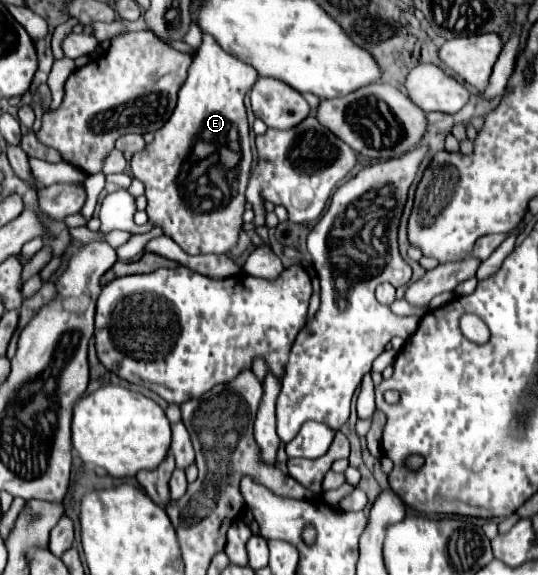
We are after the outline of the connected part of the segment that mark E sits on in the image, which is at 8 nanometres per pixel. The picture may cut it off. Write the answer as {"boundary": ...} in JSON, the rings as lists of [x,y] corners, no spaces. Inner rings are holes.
{"boundary":[[[205,34],[189,68],[189,78],[179,90],[179,100],[173,114],[165,126],[155,132],[153,142],[147,144],[143,152],[135,152],[129,160],[133,178],[145,186],[145,212],[149,222],[153,222],[155,228],[161,228],[165,236],[177,242],[191,256],[225,254],[239,242],[239,232],[243,228],[245,190],[253,156],[243,98],[255,80],[257,72],[251,66],[221,50],[213,36]]]}

